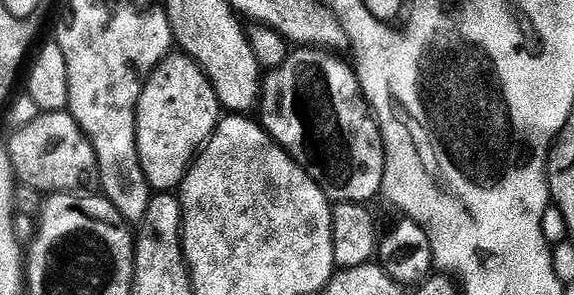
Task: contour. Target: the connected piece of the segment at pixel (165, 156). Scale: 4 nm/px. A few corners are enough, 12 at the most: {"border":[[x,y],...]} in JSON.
{"border":[[175,51],[135,112],[141,171],[182,186],[221,120],[209,79]]}

